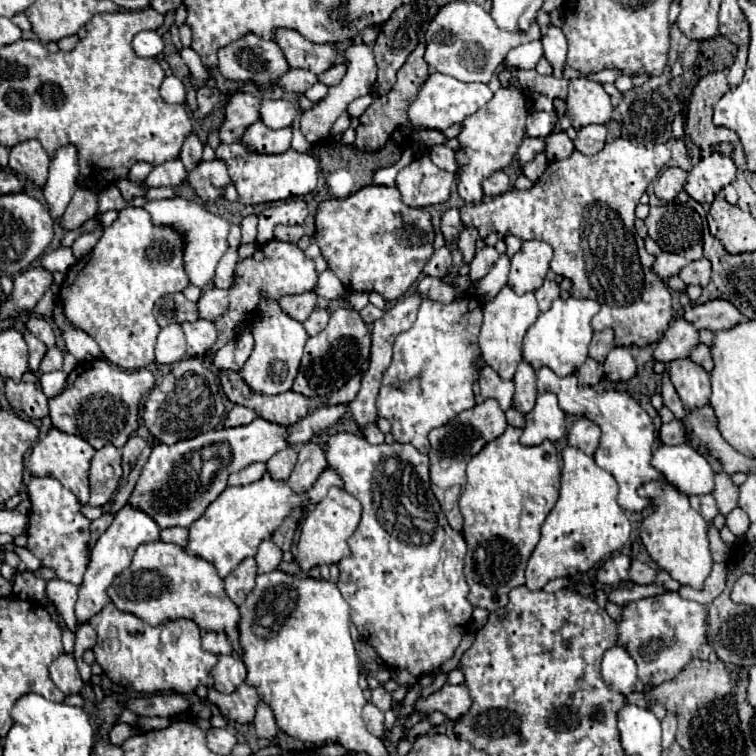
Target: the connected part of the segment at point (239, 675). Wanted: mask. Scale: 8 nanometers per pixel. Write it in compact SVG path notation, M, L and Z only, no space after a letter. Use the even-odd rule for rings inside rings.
M218 656L218 664L212 668L214 688L222 694L234 692L246 678L246 666L236 656Z

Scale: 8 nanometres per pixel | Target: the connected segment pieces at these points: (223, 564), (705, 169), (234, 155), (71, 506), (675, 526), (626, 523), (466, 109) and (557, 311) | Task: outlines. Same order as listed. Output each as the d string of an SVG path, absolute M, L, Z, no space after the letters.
M326 468L316 480L316 484L304 494L290 492L290 486L286 482L276 482L274 478L270 478L270 474L264 474L262 480L248 486L228 486L206 508L206 512L190 524L188 544L184 546L184 552L204 558L216 568L220 578L226 578L244 558L256 556L258 544L270 538L270 534L282 524L282 520L290 514L292 508L318 504L332 486L342 486L342 480L338 472L330 472L330 468Z
M714 152L702 158L690 172L684 190L700 204L710 204L714 196L736 178L736 166L732 158Z
M240 142L220 144L216 156L228 164L230 178L236 184L242 204L264 204L274 200L286 200L292 196L304 196L316 188L318 162L310 154L298 154L294 150L282 154L254 154Z
M32 478L28 484L28 494L32 502L32 510L28 514L28 550L42 560L44 566L54 568L60 580L80 584L82 574L86 572L86 564L90 558L88 542L90 542L90 520L80 514L80 502L76 496L62 488L58 480L46 478Z
M652 480L642 484L638 488L638 494L648 498L654 506L654 512L646 516L640 526L640 538L650 558L658 564L658 568L666 570L680 584L702 590L704 580L708 578L712 568L712 556L706 536L706 520L698 512L694 512L686 494L666 484L664 480Z
M566 446L562 450L562 482L560 482L560 498L550 510L548 518L542 524L542 538L534 550L534 554L528 560L526 566L526 588L528 590L542 590L546 582L560 578L560 576L576 576L580 572L588 572L594 568L604 556L622 550L624 544L630 538L630 520L626 518L624 510L618 506L618 484L614 476L606 470L602 470L592 456L586 456L580 448Z
M432 72L426 82L420 86L416 100L408 106L410 126L414 130L446 130L454 124L460 124L468 114L474 114L482 108L492 96L492 90L482 82L460 82L448 74Z
M556 298L548 312L542 312L538 320L528 328L522 344L522 356L524 360L534 368L548 366L558 376L574 374L584 360L588 358L588 346L592 340L592 326L590 320L598 312L598 302L588 298Z

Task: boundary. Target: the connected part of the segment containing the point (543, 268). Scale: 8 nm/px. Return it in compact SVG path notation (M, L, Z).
M528 240L510 260L508 286L516 294L534 292L546 280L546 272L550 268L552 248L542 240Z

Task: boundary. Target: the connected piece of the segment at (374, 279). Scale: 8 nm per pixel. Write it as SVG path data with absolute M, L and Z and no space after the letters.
M364 186L348 198L330 198L316 208L316 244L322 250L328 268L338 276L346 290L378 292L386 302L394 302L406 294L414 280L422 274L426 262L434 252L434 230L426 208L410 208L400 200L398 188Z

